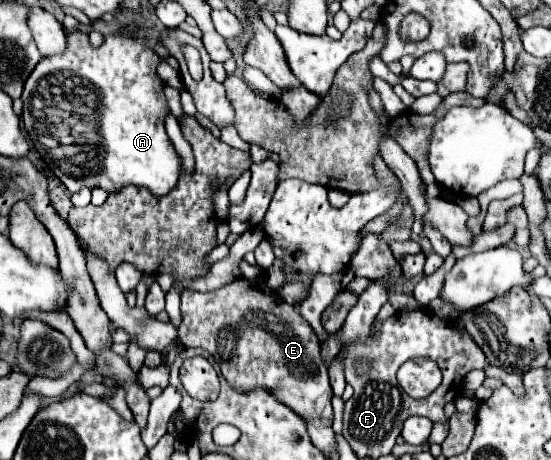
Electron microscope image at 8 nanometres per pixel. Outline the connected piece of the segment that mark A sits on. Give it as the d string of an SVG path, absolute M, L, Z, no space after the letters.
M74 31L68 33L66 41L68 45L64 53L42 57L24 85L22 121L36 151L68 191L102 187L112 193L124 185L136 185L150 189L158 197L166 195L178 181L180 157L164 129L168 105L162 91L164 83L158 81L156 75L160 57L150 49L148 37L124 31L108 35L100 47L92 47L86 33Z

